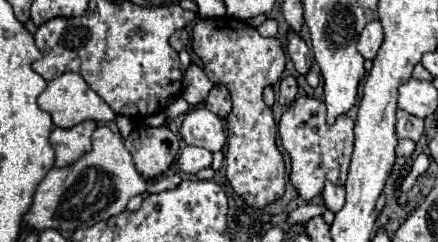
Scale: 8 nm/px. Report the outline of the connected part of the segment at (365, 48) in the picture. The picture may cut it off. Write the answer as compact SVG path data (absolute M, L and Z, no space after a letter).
M368 22L366 28L360 34L358 40L358 52L366 58L366 60L374 60L378 48L382 44L382 26L380 22Z

